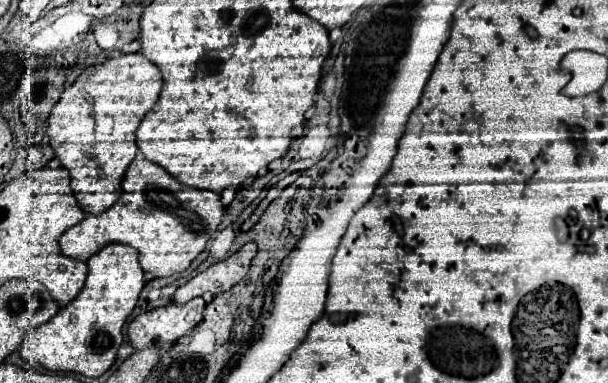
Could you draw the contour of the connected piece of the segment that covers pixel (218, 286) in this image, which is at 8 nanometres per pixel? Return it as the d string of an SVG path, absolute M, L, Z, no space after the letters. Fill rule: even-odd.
M248 242L236 254L232 254L228 260L218 262L218 264L210 266L208 270L196 274L192 280L182 284L174 292L174 302L186 304L192 298L198 298L198 296L204 296L204 294L218 296L220 292L230 290L248 274L250 262L256 256L256 250L258 248L254 246L254 242Z

